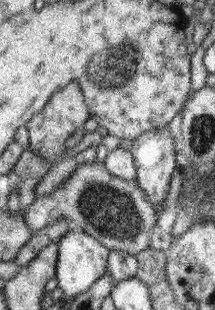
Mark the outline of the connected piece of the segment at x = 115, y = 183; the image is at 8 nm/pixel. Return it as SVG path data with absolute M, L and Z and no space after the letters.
M79 162L70 176L48 195L36 195L34 202L25 209L25 221L32 233L42 230L65 216L75 222L86 234L95 238L109 250L123 250L137 255L150 247L152 231L164 208L159 209L146 198L137 179L129 181L106 170L103 163Z

